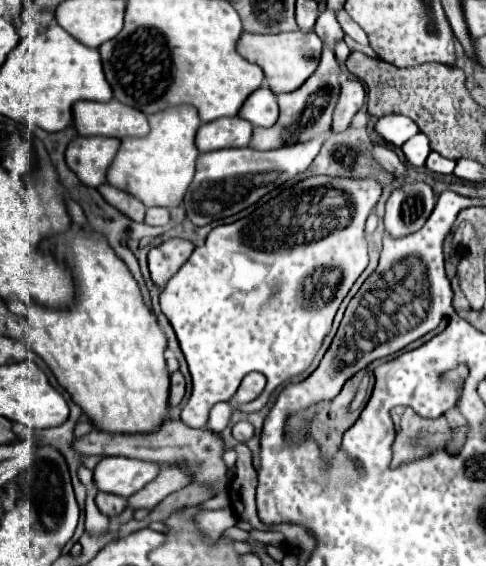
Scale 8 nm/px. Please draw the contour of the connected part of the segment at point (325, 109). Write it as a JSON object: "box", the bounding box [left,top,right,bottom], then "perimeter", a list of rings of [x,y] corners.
{"box":[250,47,340,151],"perimeter":[[[324,47],[322,59],[320,59],[320,67],[296,91],[292,91],[292,93],[280,93],[278,95],[280,119],[272,127],[268,127],[268,129],[256,127],[254,135],[250,139],[250,147],[252,149],[260,149],[260,151],[278,149],[278,147],[284,147],[284,145],[294,145],[294,143],[310,141],[312,137],[316,137],[316,135],[324,133],[326,129],[330,129],[332,111],[334,111],[338,95],[340,95],[338,73],[340,73],[340,67],[338,67],[338,61],[334,57],[334,51],[330,47]]]}

